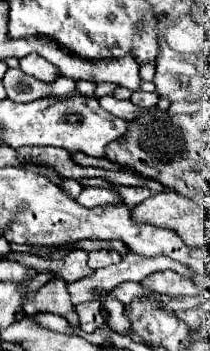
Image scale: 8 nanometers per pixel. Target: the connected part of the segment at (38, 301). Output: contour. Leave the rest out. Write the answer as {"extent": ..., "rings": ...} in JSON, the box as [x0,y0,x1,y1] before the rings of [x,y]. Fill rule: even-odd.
{"extent":[23,274,77,325],"rings":[[[53,274],[49,283],[45,283],[41,287],[41,291],[37,291],[37,295],[33,295],[33,299],[29,299],[29,303],[25,303],[23,311],[29,315],[39,313],[39,311],[51,311],[51,313],[67,317],[71,321],[71,325],[77,325],[77,315],[73,313],[67,285],[65,285],[65,281],[59,280],[61,279],[57,274]]]}

